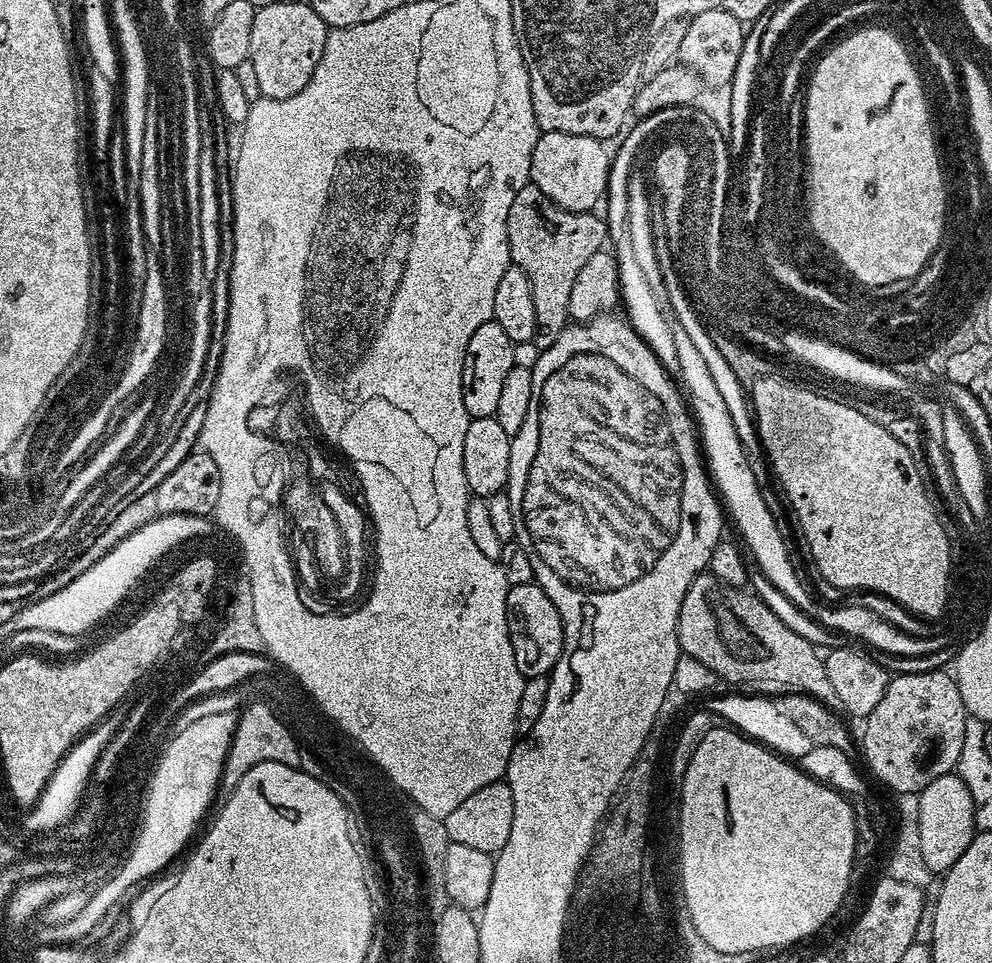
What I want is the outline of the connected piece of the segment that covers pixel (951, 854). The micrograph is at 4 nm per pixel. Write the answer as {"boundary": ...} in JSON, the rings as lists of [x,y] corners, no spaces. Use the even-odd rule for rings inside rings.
{"boundary":[[[956,774],[934,778],[930,786],[918,793],[918,830],[921,834],[921,856],[933,874],[947,872],[958,858],[962,858],[966,846],[970,846],[975,822],[975,808],[969,790]]]}

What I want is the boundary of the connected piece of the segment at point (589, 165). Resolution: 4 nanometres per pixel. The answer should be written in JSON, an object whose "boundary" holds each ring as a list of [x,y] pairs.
{"boundary":[[[541,132],[538,146],[534,146],[534,154],[530,158],[530,183],[538,186],[550,202],[554,202],[567,212],[591,212],[596,203],[605,199],[608,191],[608,171],[610,165],[610,152],[607,152],[605,141],[595,140],[582,134],[562,134],[561,132]]]}

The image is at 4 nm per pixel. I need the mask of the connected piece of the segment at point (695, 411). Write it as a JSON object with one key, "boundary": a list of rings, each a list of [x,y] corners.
{"boundary":[[[692,360],[692,380],[683,383],[683,387],[690,397],[690,412],[698,429],[698,440],[702,445],[702,456],[706,461],[711,483],[731,523],[735,524],[740,520],[738,524],[744,524],[744,528],[752,528],[752,524],[756,524],[756,528],[772,528],[774,514],[770,514],[770,510],[766,510],[766,502],[762,502],[762,494],[758,490],[756,481],[757,469],[752,468],[751,462],[748,461],[749,453],[739,441],[734,423],[731,422],[730,412],[722,402],[713,379],[710,378],[710,371],[707,368],[700,368],[700,364]]]}

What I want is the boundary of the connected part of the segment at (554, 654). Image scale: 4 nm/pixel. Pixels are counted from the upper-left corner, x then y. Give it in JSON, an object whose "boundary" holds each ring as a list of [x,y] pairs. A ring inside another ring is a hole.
{"boundary":[[[513,584],[506,594],[506,614],[510,630],[510,646],[514,646],[514,662],[525,678],[548,676],[564,652],[564,631],[554,602],[546,598],[539,584]]]}

